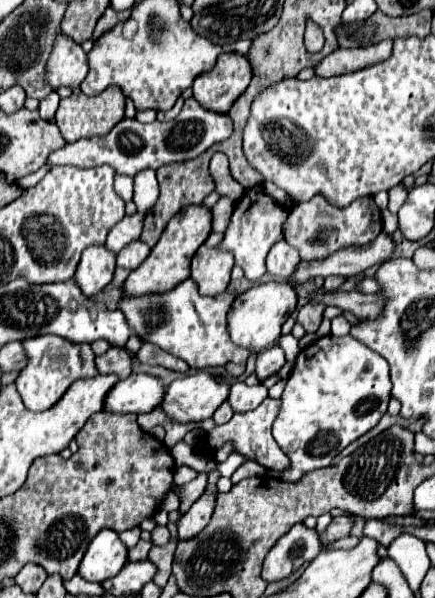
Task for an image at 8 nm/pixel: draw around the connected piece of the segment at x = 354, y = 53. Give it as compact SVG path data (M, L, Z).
M381 41L377 45L361 47L361 49L337 49L327 55L321 63L317 63L315 73L321 77L333 77L343 73L353 73L375 63L387 61L393 53L393 41Z

